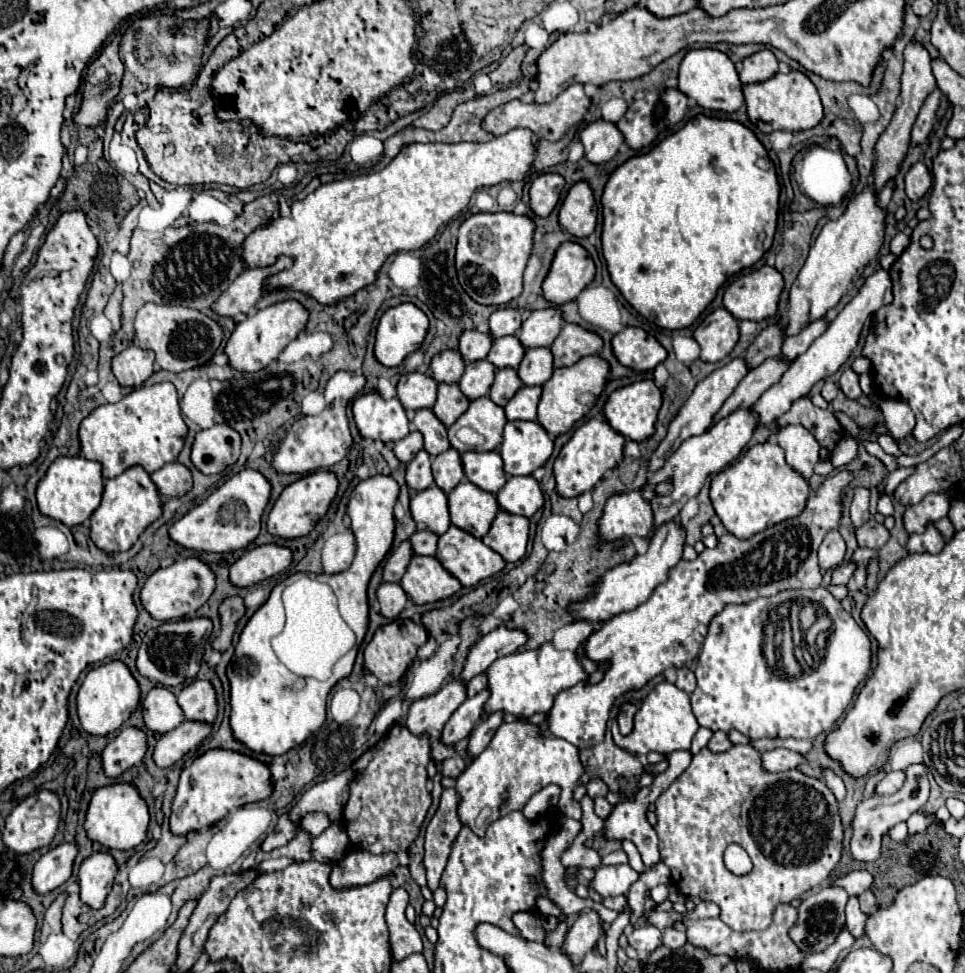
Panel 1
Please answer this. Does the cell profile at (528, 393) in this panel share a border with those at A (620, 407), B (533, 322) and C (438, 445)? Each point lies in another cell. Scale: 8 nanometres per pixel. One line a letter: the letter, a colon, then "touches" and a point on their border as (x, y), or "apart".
A: apart
B: apart
C: apart

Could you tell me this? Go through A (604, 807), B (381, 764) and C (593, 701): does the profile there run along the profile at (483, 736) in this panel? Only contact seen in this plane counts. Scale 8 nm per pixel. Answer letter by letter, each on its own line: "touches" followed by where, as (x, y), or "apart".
A: apart
B: apart
C: apart

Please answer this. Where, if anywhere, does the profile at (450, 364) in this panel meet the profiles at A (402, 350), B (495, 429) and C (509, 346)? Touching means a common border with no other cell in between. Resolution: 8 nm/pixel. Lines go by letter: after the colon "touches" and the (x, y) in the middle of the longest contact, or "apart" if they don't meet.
A: apart
B: apart
C: apart

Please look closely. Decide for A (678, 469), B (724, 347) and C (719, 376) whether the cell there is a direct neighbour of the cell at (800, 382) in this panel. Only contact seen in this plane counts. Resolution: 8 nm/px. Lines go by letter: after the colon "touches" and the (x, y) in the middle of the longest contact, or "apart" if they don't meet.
A: touches (755, 415)
B: apart
C: apart

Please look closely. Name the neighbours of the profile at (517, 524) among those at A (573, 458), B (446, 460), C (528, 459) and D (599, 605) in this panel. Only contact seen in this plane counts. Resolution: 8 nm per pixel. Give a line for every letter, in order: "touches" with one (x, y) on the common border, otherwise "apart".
A: apart
B: apart
C: apart
D: apart

